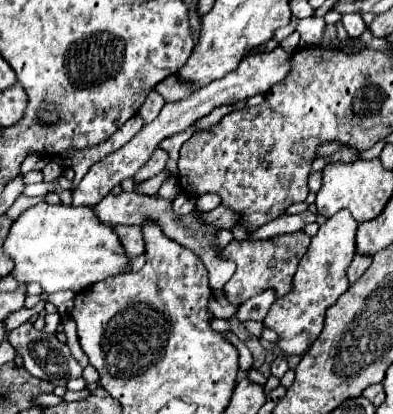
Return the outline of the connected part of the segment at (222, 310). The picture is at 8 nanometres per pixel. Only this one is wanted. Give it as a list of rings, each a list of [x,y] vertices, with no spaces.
[[[215,291],[211,297],[209,297],[209,311],[213,313],[213,317],[217,319],[231,319],[237,311],[235,305],[229,305],[229,301],[225,299],[223,291]]]

